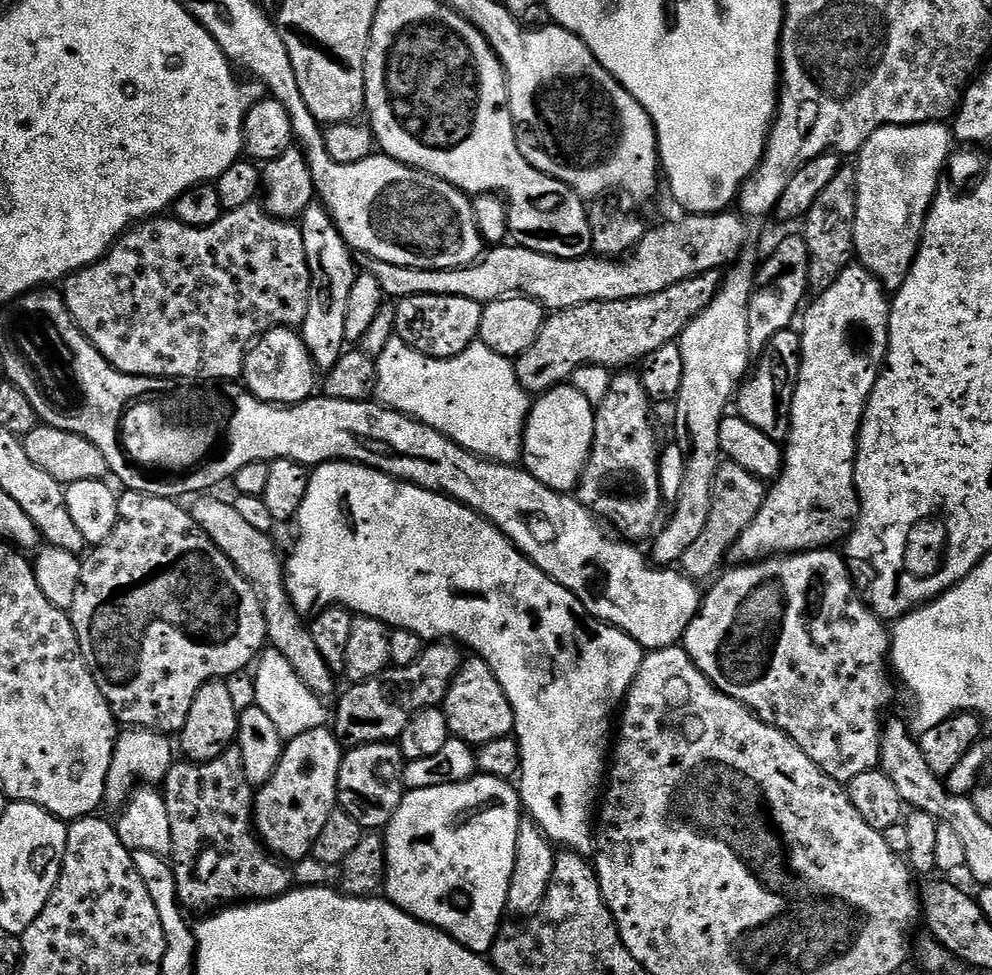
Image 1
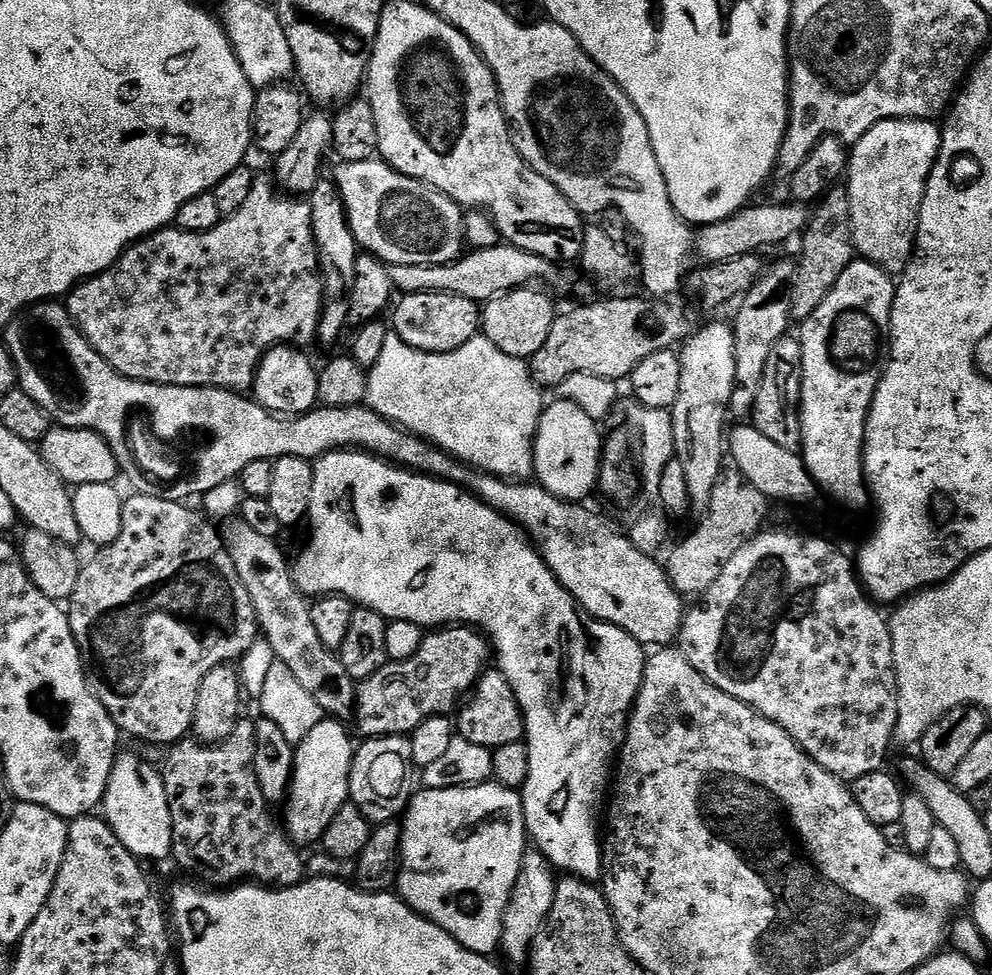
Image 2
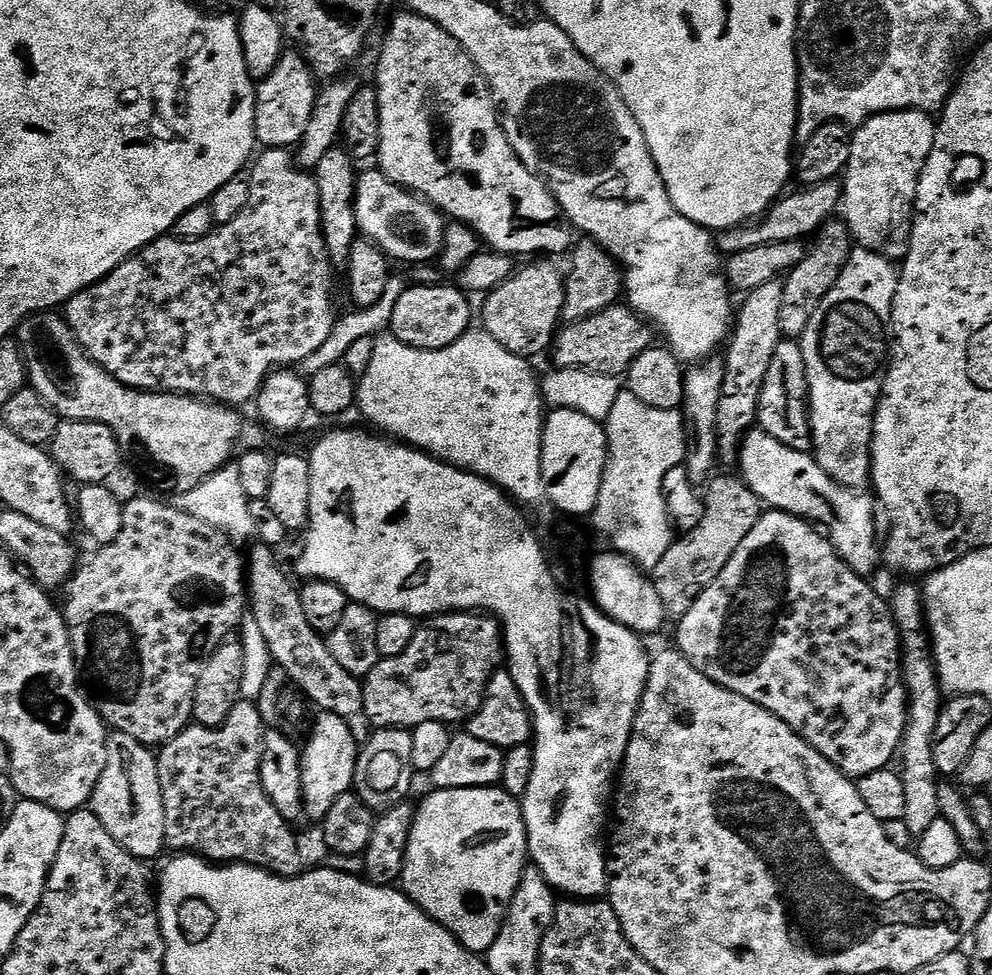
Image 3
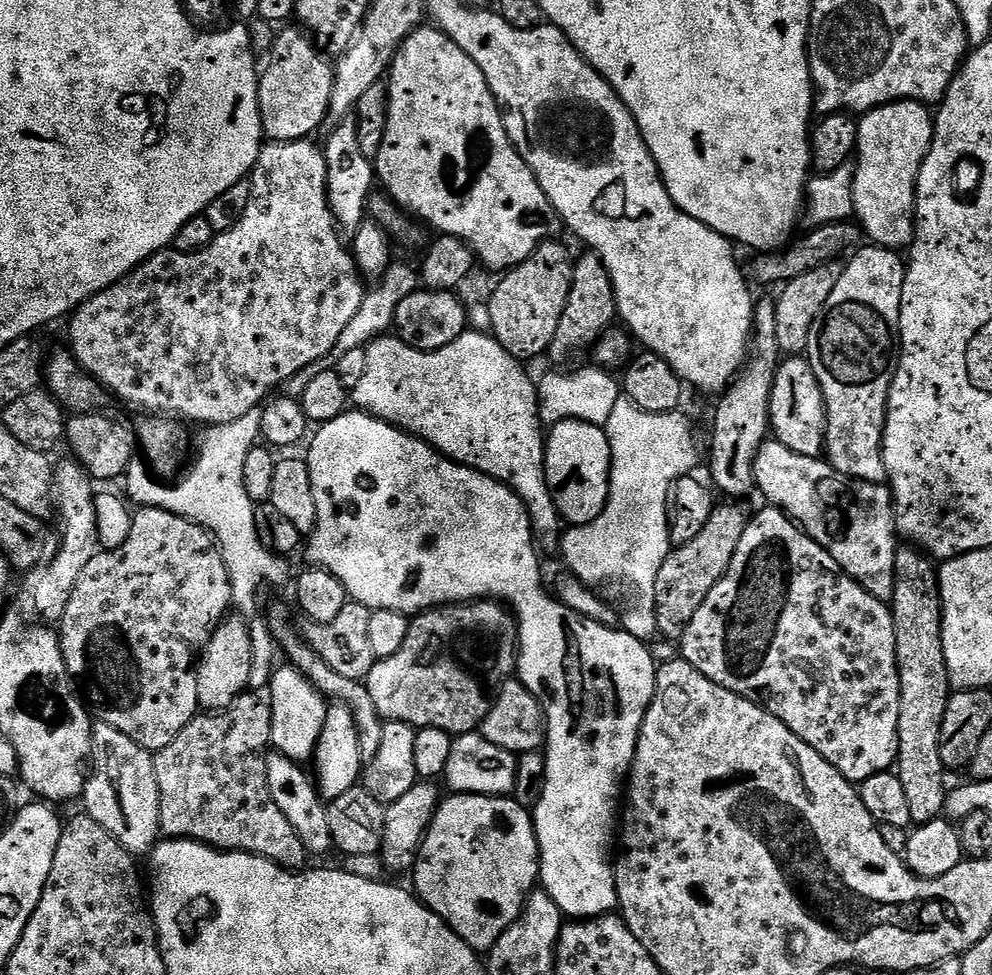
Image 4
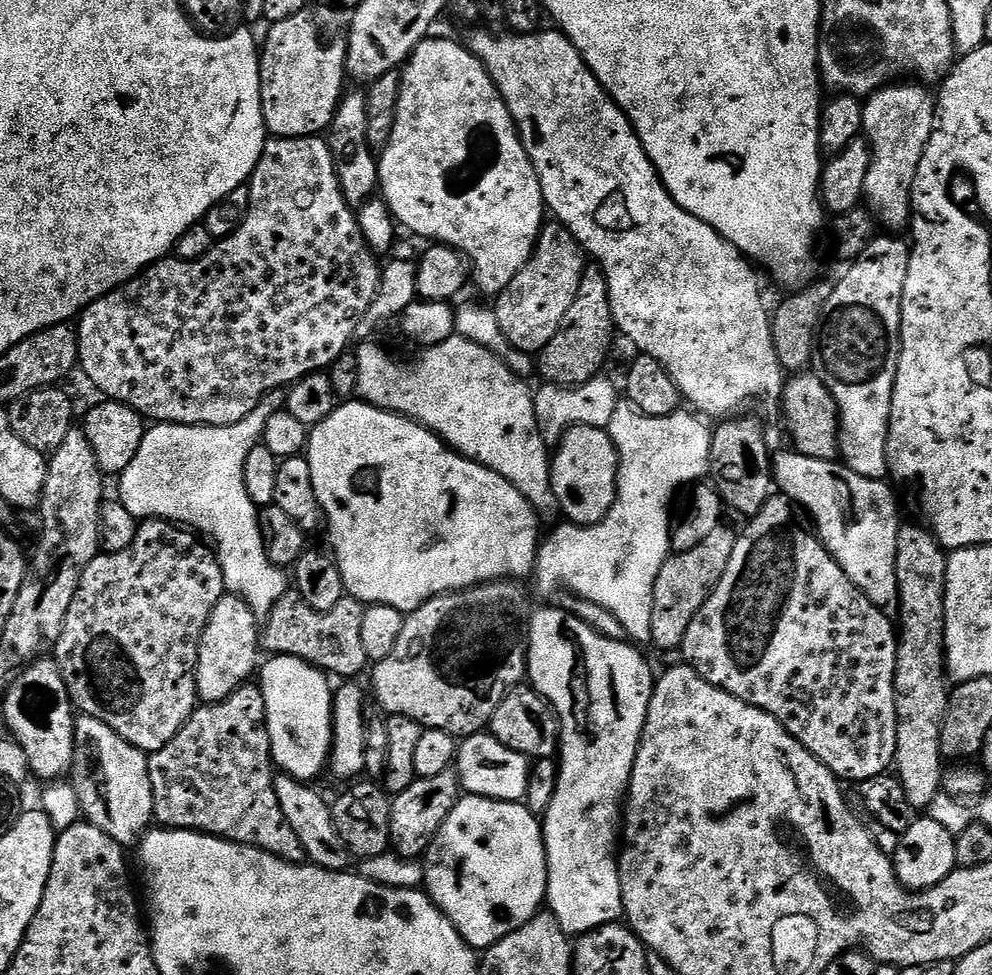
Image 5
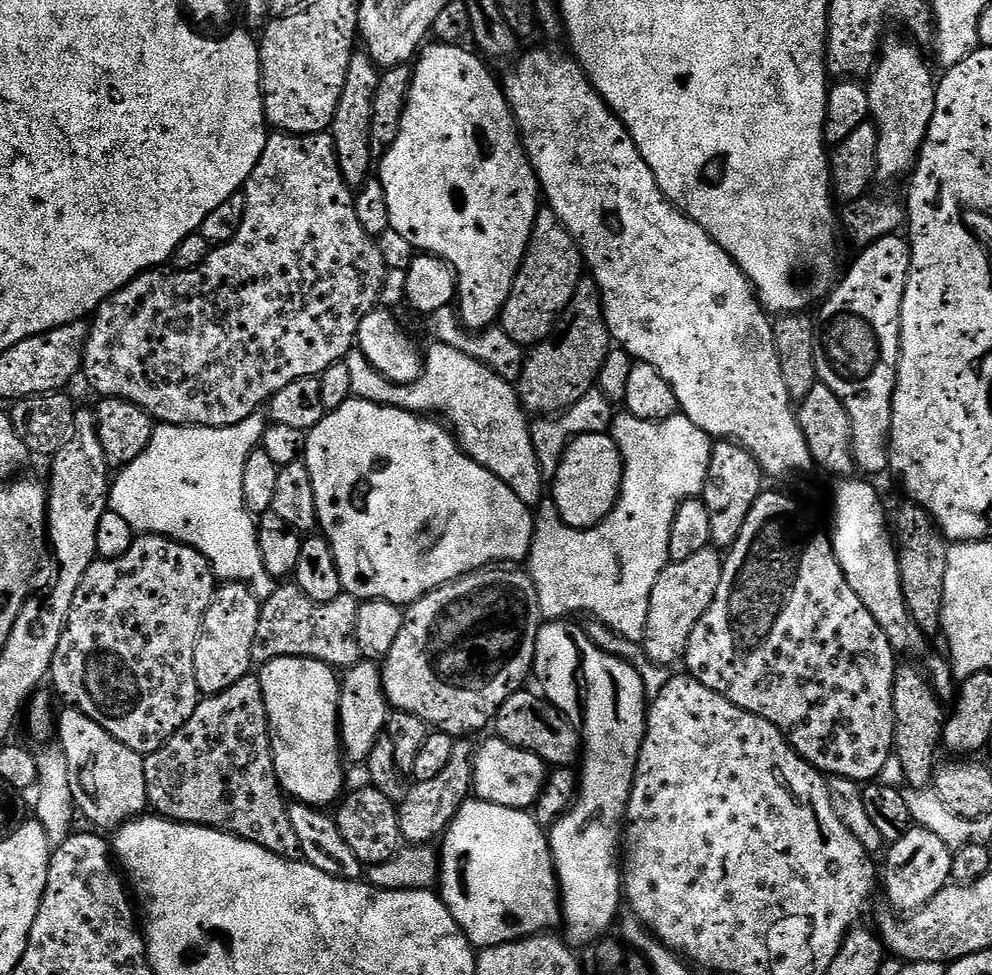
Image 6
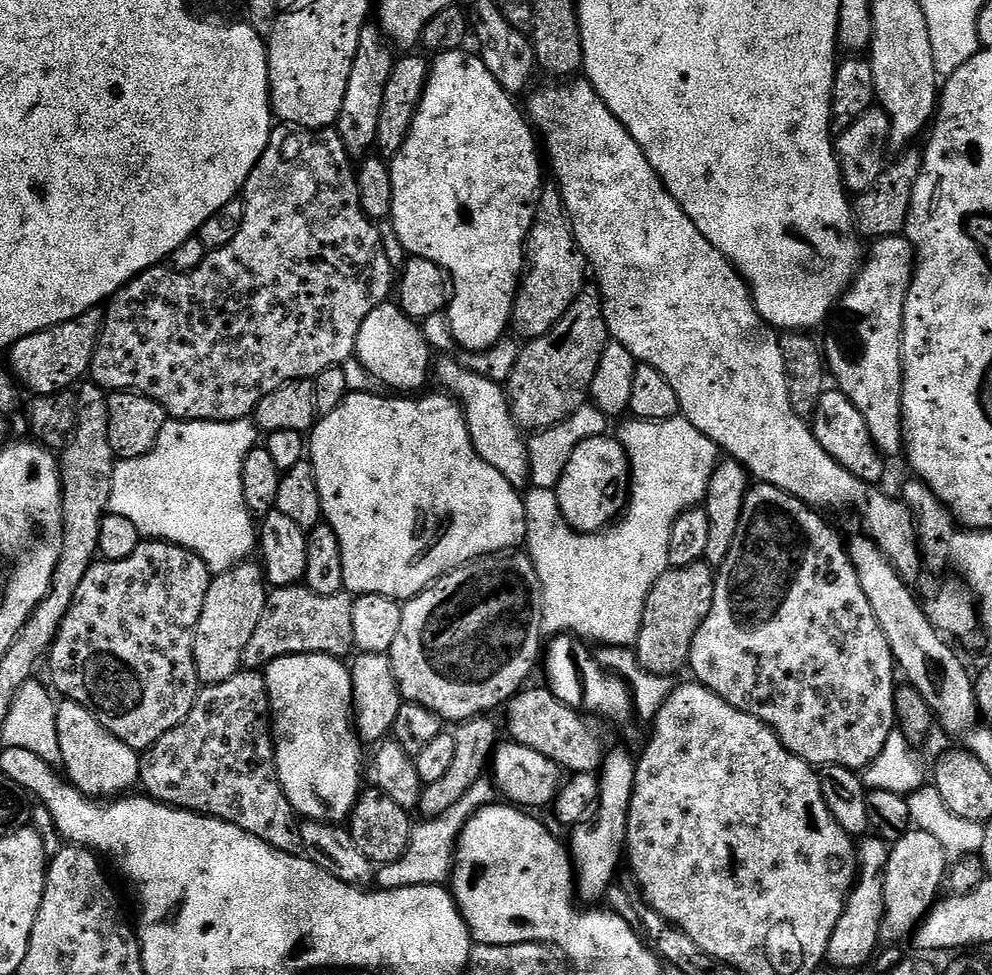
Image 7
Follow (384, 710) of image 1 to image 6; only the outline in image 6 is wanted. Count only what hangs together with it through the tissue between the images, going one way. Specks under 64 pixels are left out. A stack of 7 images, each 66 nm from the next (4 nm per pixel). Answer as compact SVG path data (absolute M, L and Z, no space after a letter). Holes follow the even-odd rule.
M496 566L471 572L428 592L405 609L394 650L382 661L388 703L395 711L414 712L435 731L468 738L495 721L506 698L521 691L535 665L537 635L542 617L537 587L524 570Z

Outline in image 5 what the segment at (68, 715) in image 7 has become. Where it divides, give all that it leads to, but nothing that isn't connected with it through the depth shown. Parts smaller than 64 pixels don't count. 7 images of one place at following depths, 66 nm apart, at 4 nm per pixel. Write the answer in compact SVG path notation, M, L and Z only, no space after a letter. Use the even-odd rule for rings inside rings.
M81 715L77 719L76 742L75 775L70 783L77 790L83 819L98 826L98 830L106 830L114 842L135 845L149 831L154 820L154 794L148 777L148 756L110 730L106 722L98 722L98 718L93 716Z

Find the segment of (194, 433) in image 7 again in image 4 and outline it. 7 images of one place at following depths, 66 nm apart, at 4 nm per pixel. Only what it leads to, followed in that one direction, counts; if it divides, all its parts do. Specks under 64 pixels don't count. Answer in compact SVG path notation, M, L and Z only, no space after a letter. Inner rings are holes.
M243 416L238 418L238 422L205 427L203 432L204 441L196 452L196 461L193 462L192 469L188 473L185 471L175 482L158 482L143 459L133 459L126 473L126 496L133 505L173 512L202 525L212 533L212 539L216 541L216 547L226 562L232 591L232 608L240 611L237 612L239 619L243 620L250 630L252 665L248 688L260 694L272 682L274 665L277 663L276 652L278 656L278 645L268 630L266 604L260 601L260 595L267 584L287 582L289 561L262 546L256 529L257 505L250 498L250 494L246 494L246 482L242 482L246 454L250 454L258 440L257 417Z

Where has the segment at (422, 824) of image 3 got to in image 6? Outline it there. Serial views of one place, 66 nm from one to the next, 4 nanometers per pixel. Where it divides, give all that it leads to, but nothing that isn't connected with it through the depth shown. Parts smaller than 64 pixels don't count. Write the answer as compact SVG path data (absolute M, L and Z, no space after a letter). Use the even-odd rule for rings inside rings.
M470 798L452 819L452 825L442 837L438 848L440 878L438 895L450 910L454 922L464 931L473 949L483 950L499 944L512 944L528 936L547 933L562 920L560 879L556 877L556 862L545 829L531 811L491 804Z

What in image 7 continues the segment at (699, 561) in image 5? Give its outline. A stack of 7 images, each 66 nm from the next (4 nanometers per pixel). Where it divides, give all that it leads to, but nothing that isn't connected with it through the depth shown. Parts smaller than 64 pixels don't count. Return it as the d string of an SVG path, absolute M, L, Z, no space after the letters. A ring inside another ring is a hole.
M707 562L691 564L685 568L672 568L650 590L648 605L642 614L640 636L634 645L636 656L646 670L655 676L675 677L689 667L690 650L694 646L694 634L706 622L714 602L714 568Z

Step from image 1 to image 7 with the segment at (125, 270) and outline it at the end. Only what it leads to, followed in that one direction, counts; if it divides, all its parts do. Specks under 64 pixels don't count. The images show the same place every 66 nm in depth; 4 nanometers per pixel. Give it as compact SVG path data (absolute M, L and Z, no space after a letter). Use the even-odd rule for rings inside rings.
M291 126L273 127L272 137L266 146L266 150L262 154L262 158L258 158L258 162L254 166L250 178L244 183L242 199L244 202L242 230L238 234L238 238L234 238L234 242L230 242L230 246L222 246L221 248L209 251L208 257L202 262L202 266L198 266L198 270L194 270L193 272L173 272L172 269L167 266L157 266L146 270L141 276L135 276L125 288L119 288L115 296L107 301L106 311L104 312L104 329L100 335L100 341L96 347L96 353L92 359L92 367L90 369L91 383L97 384L99 388L103 388L109 393L134 392L137 396L150 398L163 406L165 410L168 411L169 417L174 420L193 420L194 422L234 422L235 420L240 420L244 422L255 413L258 402L262 402L262 398L266 398L266 394L274 394L274 390L278 390L282 386L286 386L295 380L312 380L322 370L342 366L347 360L353 359L356 343L358 342L359 330L362 328L362 322L366 321L366 316L370 314L375 307L385 303L385 301L391 297L388 296L391 292L393 295L394 272L392 276L392 260L388 257L387 250L384 249L384 240L380 237L379 230L376 229L379 227L377 227L371 218L362 210L362 202L360 201L358 186L356 185L354 164L349 157L339 132L336 131L335 127L322 128L319 130L313 130L311 128L293 128Z

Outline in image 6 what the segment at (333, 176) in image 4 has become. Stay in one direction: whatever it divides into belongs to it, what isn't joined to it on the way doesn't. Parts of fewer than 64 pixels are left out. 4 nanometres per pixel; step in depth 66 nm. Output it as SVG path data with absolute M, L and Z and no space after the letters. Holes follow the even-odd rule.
M360 50L353 55L346 70L346 86L342 90L342 98L338 102L338 110L334 114L334 122L330 129L332 145L336 147L338 166L342 170L345 182L353 190L359 189L374 172L374 157L370 150L370 124L374 118L374 96L378 90L381 71L367 52Z

